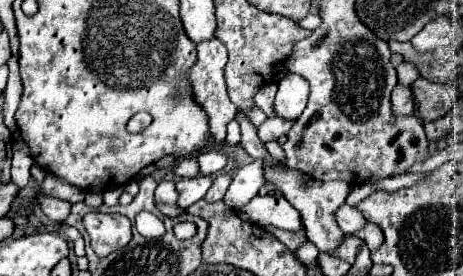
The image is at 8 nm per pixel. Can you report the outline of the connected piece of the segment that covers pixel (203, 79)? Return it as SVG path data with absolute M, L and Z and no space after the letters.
M212 38L210 42L200 42L198 44L198 60L196 64L186 72L186 82L190 84L194 102L198 102L204 112L208 114L208 126L210 126L210 138L214 144L222 144L226 138L226 126L228 122L234 120L238 108L232 104L226 92L226 82L224 82L224 66L226 66L228 54L226 48L220 40Z

